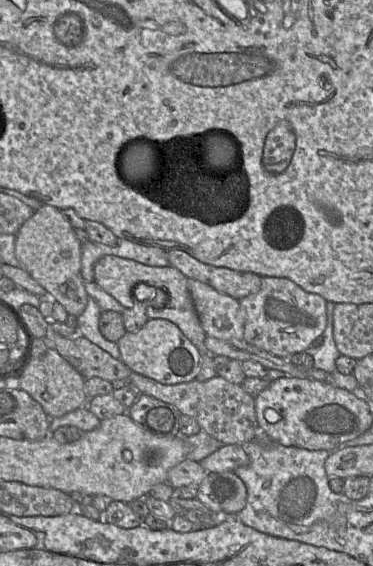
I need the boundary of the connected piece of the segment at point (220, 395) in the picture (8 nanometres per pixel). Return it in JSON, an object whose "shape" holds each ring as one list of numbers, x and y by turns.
{"shape":[[132,372,128,378,130,385,139,393,153,396,171,404,182,414,193,417,201,430,224,445,242,445,253,440,260,430,255,398,249,395,241,386,216,375,207,381,194,379,174,385,165,385,154,379]]}

